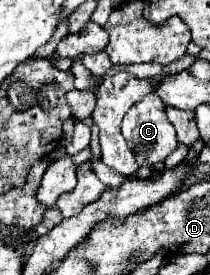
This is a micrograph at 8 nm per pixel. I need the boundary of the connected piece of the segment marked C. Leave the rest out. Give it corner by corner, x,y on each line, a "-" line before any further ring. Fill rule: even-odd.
149,94
145,96
141,102
137,102
123,118
123,124
121,124
121,132
127,140
129,146
133,146
133,152
135,152
135,158
141,166
145,164
151,164
151,162
159,162
159,160
165,160
175,148
177,148
177,138
175,138
175,128
173,124
167,120
167,114
165,114
165,106
163,102
159,100
159,96
155,94

